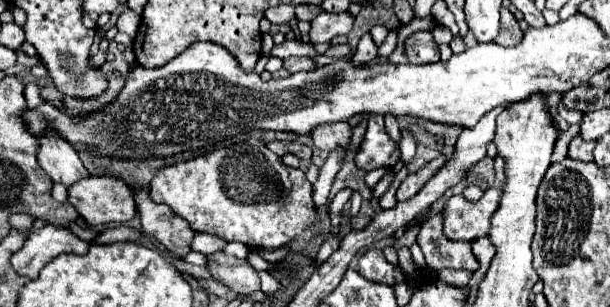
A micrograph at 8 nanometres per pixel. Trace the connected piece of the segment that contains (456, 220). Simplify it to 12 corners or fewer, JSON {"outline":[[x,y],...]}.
{"outline":[[500,175],[478,203],[454,195],[444,207],[444,233],[474,241],[488,235],[490,215],[502,195]]}

